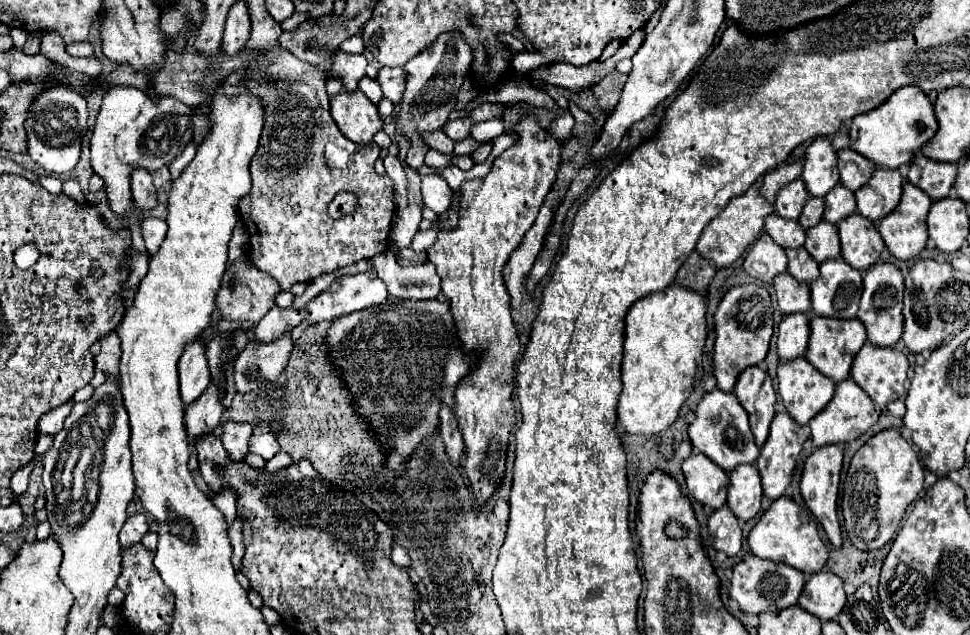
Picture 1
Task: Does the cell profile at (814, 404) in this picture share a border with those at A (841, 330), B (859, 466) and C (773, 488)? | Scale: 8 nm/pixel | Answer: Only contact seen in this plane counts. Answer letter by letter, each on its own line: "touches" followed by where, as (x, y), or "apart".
A: touches (818, 370)
B: apart
C: touches (794, 420)

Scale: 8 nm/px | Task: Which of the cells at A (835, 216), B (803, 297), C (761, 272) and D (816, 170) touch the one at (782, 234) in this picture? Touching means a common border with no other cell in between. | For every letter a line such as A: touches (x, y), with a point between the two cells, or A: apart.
A: apart
B: apart
C: touches (773, 239)
D: apart

